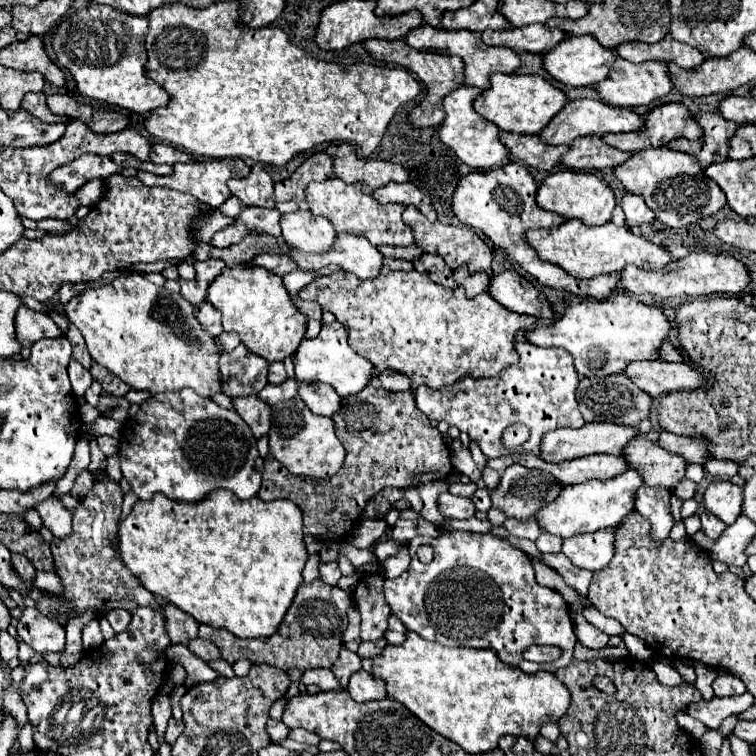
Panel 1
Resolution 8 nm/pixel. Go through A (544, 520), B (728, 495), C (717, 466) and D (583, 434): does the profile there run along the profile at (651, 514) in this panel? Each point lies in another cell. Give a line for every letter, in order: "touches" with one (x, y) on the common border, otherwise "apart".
A: touches (635, 495)
B: apart
C: apart
D: apart

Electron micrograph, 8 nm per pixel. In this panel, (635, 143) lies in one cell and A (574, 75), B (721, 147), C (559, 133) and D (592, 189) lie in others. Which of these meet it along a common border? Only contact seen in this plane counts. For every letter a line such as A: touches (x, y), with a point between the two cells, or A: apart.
A: apart
B: touches (690, 138)
C: touches (626, 132)
D: apart

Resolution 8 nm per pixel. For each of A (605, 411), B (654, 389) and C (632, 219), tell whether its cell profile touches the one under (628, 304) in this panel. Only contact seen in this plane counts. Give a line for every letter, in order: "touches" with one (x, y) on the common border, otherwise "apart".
A: touches (602, 377)
B: touches (639, 360)
C: apart

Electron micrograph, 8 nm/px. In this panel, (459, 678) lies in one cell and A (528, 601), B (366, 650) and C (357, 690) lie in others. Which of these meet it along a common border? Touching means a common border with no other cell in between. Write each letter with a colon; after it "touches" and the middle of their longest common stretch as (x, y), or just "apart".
A: touches (480, 648)
B: touches (380, 652)
C: touches (384, 683)

